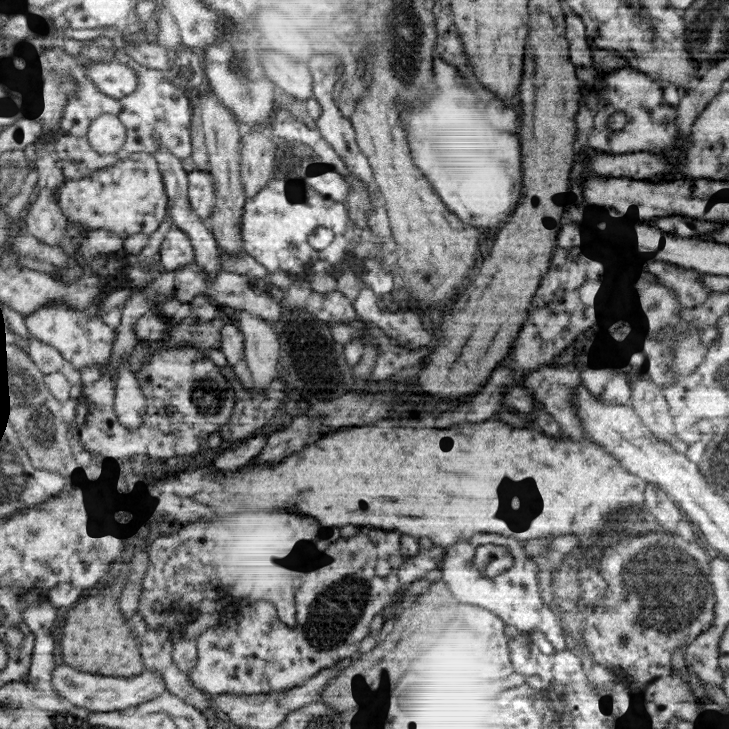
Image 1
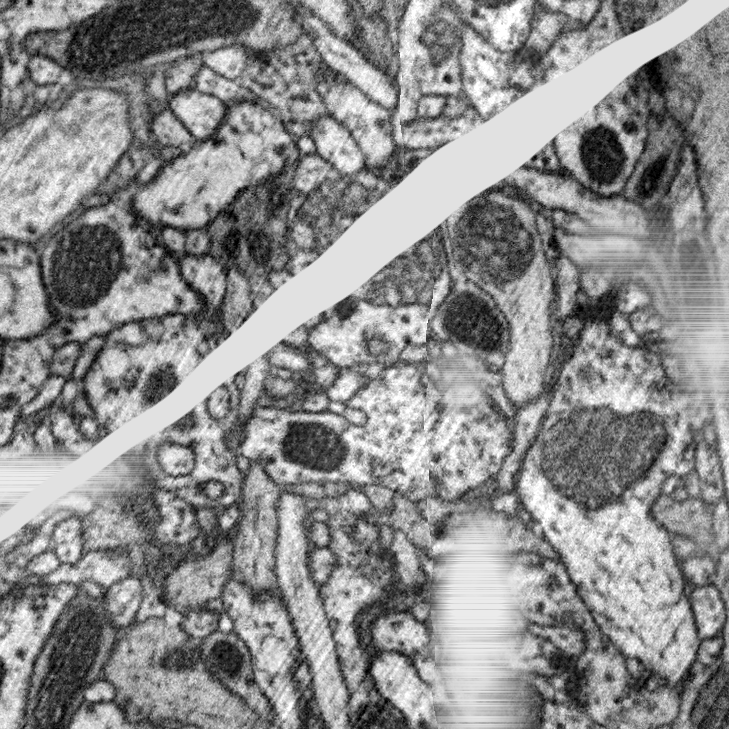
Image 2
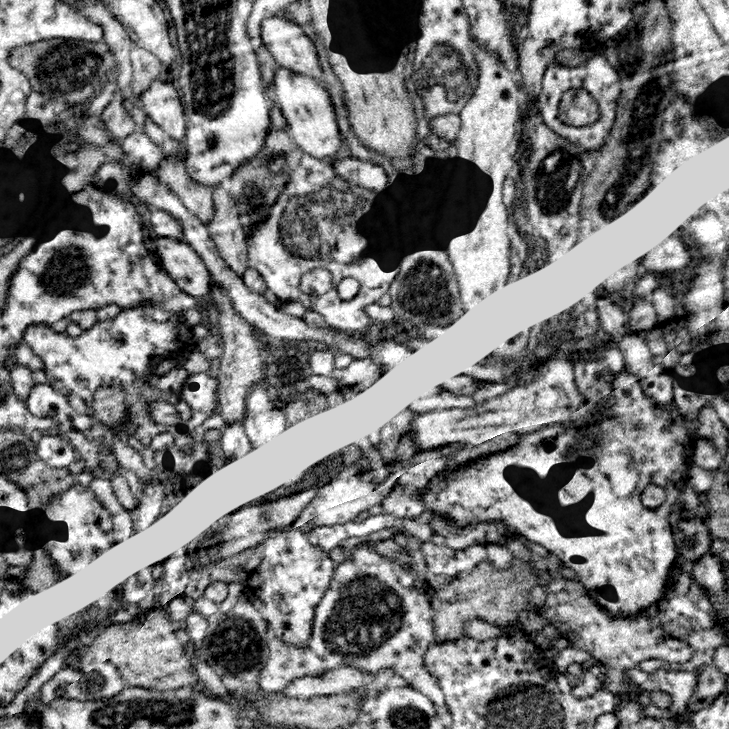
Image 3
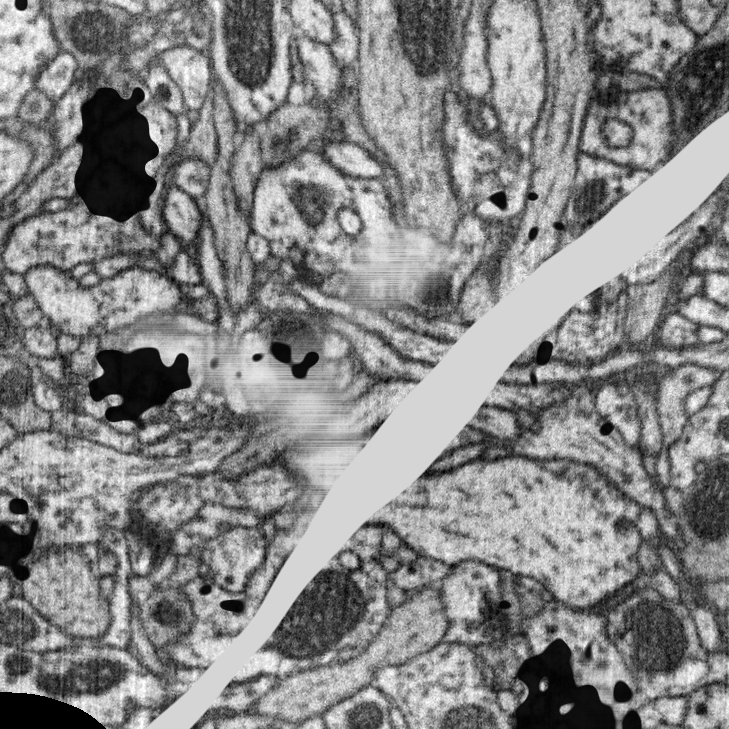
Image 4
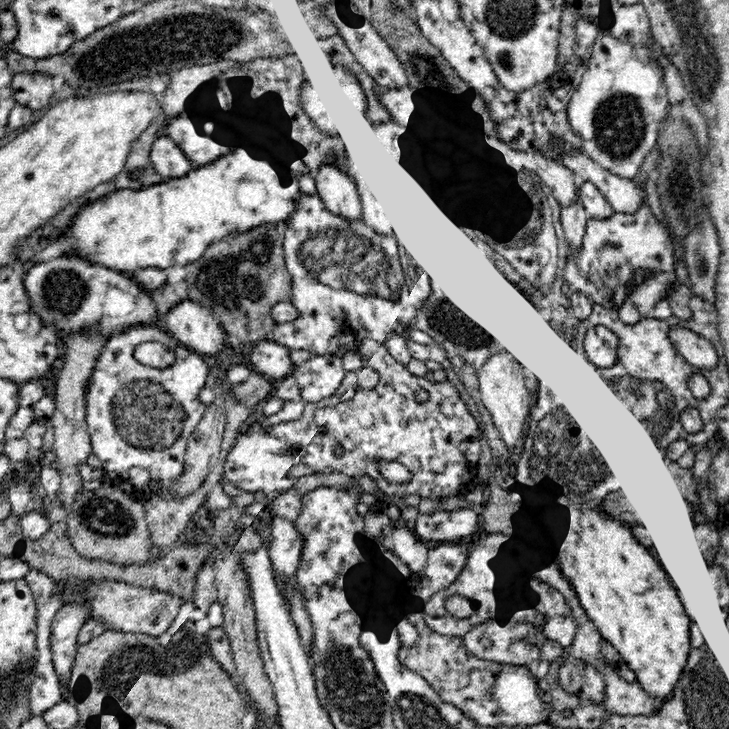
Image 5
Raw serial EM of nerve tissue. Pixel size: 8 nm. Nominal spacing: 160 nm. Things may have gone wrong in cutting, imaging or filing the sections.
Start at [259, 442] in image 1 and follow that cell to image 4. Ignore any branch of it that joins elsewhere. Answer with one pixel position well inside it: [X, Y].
[174, 444]

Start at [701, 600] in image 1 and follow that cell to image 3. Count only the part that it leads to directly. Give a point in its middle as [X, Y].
[686, 613]

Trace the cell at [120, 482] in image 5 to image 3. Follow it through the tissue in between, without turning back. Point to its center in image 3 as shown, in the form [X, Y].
[143, 344]

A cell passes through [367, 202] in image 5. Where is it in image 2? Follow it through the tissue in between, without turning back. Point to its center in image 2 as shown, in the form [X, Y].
[372, 126]

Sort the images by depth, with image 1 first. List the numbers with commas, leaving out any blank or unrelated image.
1, 4, 3, 2, 5

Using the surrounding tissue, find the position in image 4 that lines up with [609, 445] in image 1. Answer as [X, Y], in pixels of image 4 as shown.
[605, 482]

